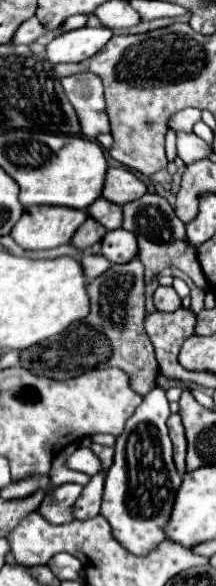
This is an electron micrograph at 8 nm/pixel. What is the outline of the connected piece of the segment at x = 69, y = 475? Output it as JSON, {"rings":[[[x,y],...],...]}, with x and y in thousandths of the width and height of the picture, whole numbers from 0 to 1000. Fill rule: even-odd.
{"rings":[[[352,758],[315,761],[287,768],[287,775],[259,778],[250,792],[241,792],[241,802],[231,802],[231,829],[259,833],[259,829],[287,829],[287,826],[380,826],[398,829],[417,823],[417,812],[380,809],[380,805],[343,805],[343,802],[315,802],[315,795],[296,795],[296,782],[315,778],[315,771],[352,768]]]}

